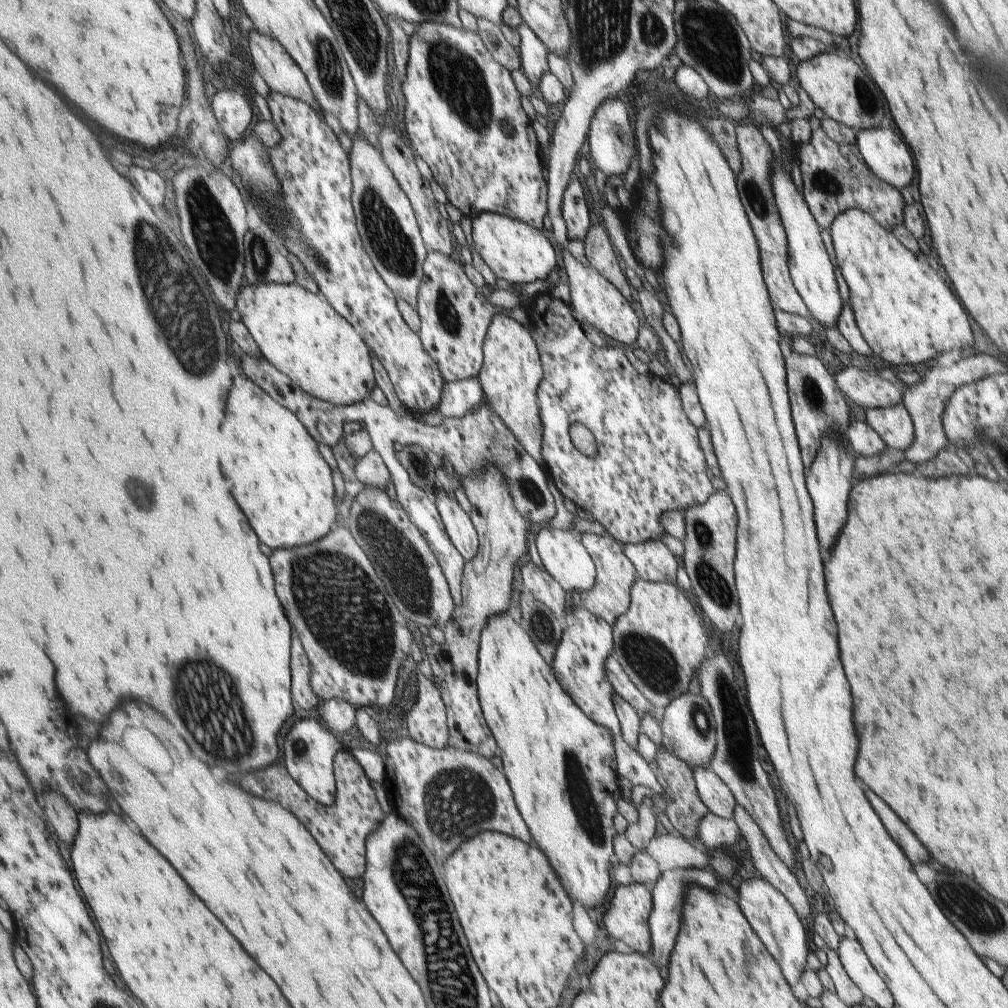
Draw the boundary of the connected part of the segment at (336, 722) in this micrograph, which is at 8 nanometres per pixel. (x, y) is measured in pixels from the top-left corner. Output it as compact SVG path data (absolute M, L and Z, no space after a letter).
M329 699L323 701L315 710L323 722L325 721L329 728L335 732L343 733L351 730L357 724L357 709L354 704L341 699Z

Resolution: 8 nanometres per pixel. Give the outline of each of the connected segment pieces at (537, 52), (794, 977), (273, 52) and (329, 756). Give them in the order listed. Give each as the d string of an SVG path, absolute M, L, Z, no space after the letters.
M523 23L519 28L522 41L520 55L522 56L522 70L534 89L539 88L543 75L550 71L549 50L535 31Z
M748 879L742 882L736 889L739 897L738 904L742 908L745 918L753 928L757 930L757 936L761 942L765 940L765 948L777 958L780 971L783 973L789 986L795 986L801 978L803 964L805 964L805 954L807 954L807 940L805 940L805 930L797 918L798 914L793 912L794 908L789 908L790 901L775 886L771 888L763 880Z
M257 29L249 31L248 46L254 69L267 81L273 91L305 101L320 113L323 112L306 72L299 66L294 56L275 38L261 34Z
M304 718L294 723L284 738L284 764L291 776L322 805L333 806L338 795L336 756L343 750L341 741L317 718Z

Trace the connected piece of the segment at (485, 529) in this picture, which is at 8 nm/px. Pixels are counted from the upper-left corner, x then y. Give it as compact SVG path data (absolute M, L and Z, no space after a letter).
M486 465L479 475L461 477L459 482L465 490L472 510L469 513L480 536L479 554L467 561L463 584L463 604L456 607L453 620L445 625L446 641L425 648L428 660L435 672L448 711L450 728L449 747L482 754L487 758L499 756L501 750L493 736L492 728L480 703L480 642L484 628L493 615L506 613L511 606L511 592L515 579L515 566L529 552L529 518L520 513L508 480L495 465Z

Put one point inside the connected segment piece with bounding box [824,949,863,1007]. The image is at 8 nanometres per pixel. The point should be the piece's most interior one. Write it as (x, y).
(844, 988)

